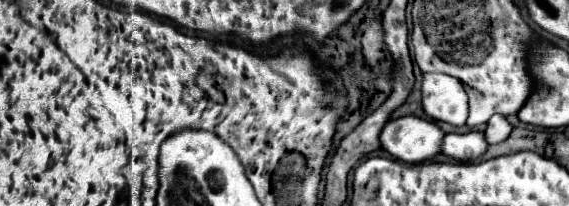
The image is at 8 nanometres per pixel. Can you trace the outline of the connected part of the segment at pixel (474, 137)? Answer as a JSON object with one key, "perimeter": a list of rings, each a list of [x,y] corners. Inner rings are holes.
{"perimeter":[[[469,131],[463,135],[447,133],[441,143],[441,153],[453,157],[457,161],[477,159],[487,149],[487,141],[483,139],[481,131]]]}

